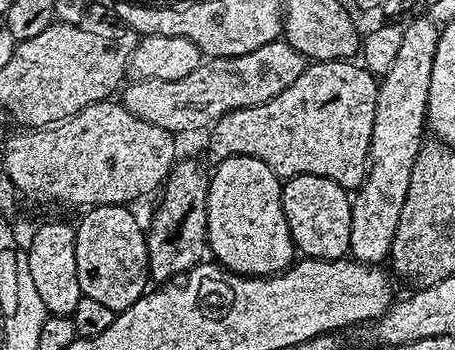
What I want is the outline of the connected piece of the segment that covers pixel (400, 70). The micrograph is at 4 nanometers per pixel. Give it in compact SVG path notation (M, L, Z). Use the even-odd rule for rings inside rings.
M423 19L410 26L407 24L402 30L404 39L400 42L400 55L396 55L392 71L385 73L378 87L370 167L365 181L353 194L350 206L352 239L349 256L365 265L381 266L389 258L396 227L400 223L400 211L404 211L408 183L412 180L412 163L416 163L416 155L422 150L428 133L428 87L432 87L432 63L436 63L439 32L437 21Z

